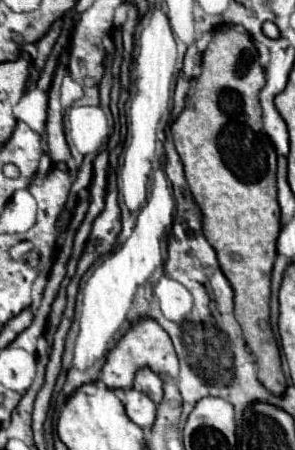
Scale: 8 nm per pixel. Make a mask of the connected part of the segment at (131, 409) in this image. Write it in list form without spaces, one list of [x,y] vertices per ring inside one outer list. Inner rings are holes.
[[[127,388],[125,390],[125,412],[127,416],[137,424],[141,426],[143,430],[149,430],[153,420],[155,420],[155,402],[149,400],[149,396],[145,396],[143,392],[135,390],[135,388]]]

